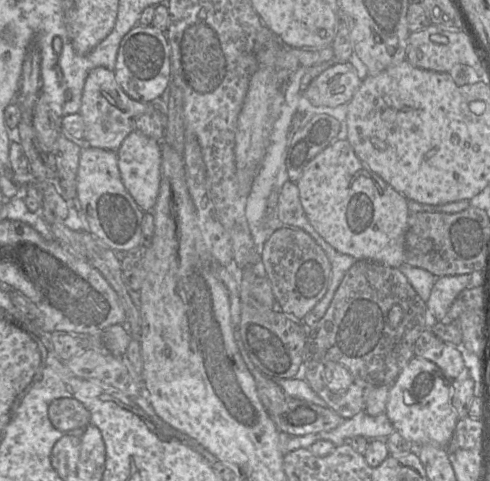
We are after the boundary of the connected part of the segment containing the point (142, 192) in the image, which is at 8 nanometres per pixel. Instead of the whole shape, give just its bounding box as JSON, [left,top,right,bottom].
[116,131,162,212]

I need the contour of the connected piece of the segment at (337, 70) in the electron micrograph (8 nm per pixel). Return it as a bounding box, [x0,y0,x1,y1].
[302,62,362,107]

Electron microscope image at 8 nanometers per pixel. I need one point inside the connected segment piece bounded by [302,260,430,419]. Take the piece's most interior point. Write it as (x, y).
(356, 331)

